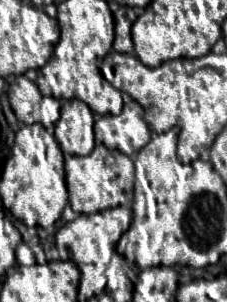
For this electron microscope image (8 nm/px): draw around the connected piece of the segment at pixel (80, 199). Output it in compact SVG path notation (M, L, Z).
M97 143L95 149L85 157L65 157L65 181L69 191L69 205L75 213L97 213L103 209L129 205L133 201L133 183L135 183L135 169L133 161L119 153L117 149L107 149L105 145Z

